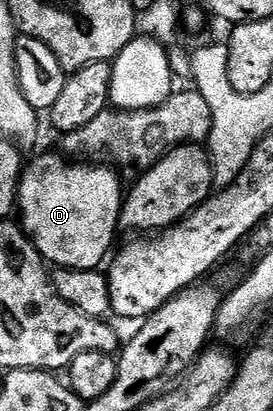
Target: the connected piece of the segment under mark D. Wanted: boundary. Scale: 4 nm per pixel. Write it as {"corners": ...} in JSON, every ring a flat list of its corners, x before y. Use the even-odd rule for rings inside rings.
{"corners":[[40,154,21,169,19,221,45,263,53,262,53,267,66,270,97,269,99,262,109,257,118,231,122,190,120,194,117,171,104,164,85,164,56,154]]}

